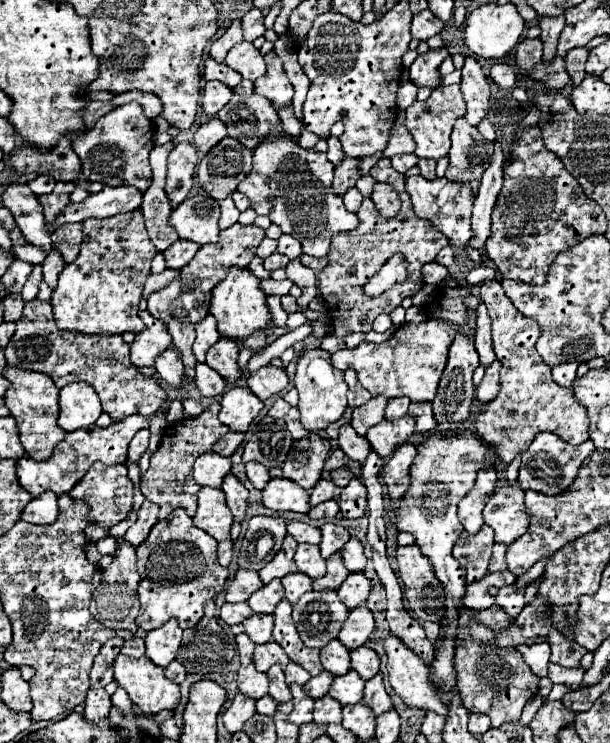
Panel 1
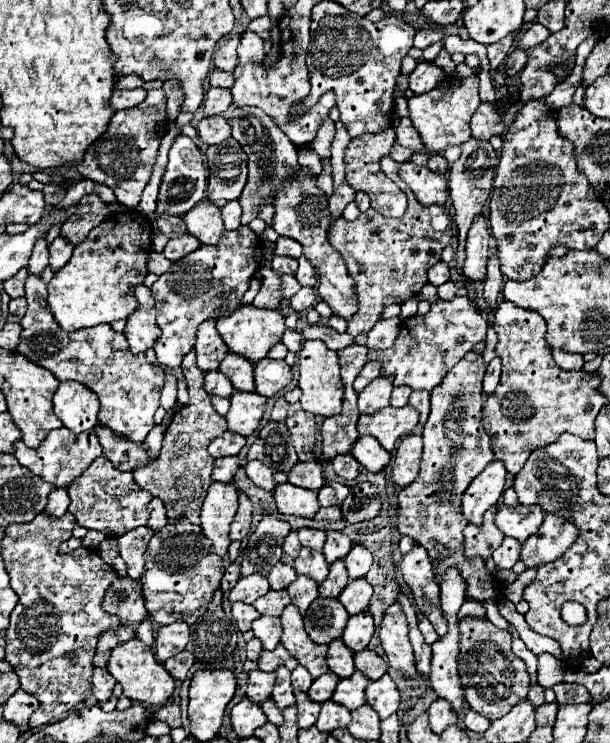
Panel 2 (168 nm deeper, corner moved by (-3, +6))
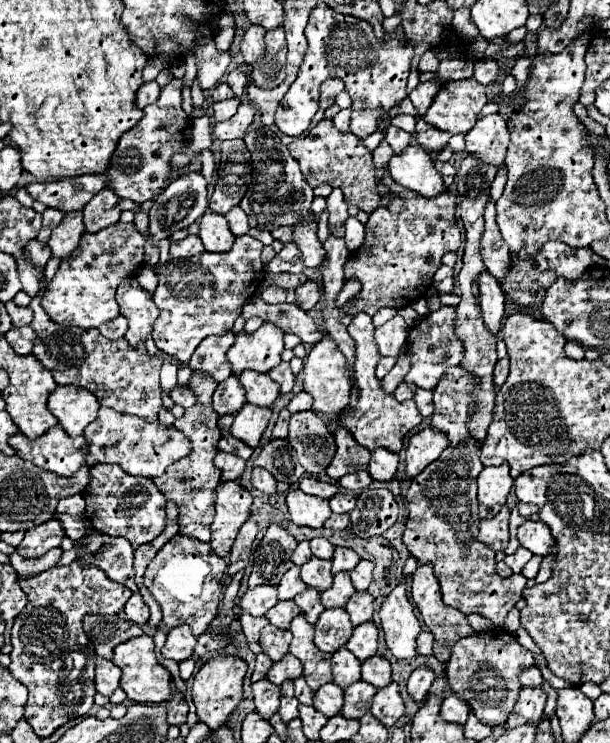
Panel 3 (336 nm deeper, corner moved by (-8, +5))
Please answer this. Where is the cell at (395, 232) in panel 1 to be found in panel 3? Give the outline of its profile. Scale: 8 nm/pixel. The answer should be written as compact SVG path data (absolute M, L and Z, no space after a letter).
M388 171L384 173L382 183L406 201L406 209L402 213L370 215L366 223L366 243L362 245L362 251L354 253L354 257L346 265L346 277L354 277L362 283L358 299L346 303L346 313L364 311L368 315L374 315L382 307L400 309L414 303L426 293L422 291L422 287L428 287L432 283L434 271L442 265L442 255L448 251L458 251L460 247L460 229L456 227L454 217L454 195L444 191L434 199L424 199L418 193L400 187Z

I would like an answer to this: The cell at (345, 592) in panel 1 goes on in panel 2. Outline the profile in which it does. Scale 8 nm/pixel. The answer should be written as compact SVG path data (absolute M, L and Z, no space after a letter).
M357 578L357 580L349 580L345 590L339 594L339 600L349 614L359 614L367 610L371 594L373 594L373 586L365 578Z

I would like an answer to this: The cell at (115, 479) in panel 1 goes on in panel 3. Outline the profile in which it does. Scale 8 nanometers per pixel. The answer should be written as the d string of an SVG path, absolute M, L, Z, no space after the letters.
M94 465L92 481L84 491L86 499L86 519L94 525L94 529L110 535L124 537L130 541L134 549L142 543L150 543L154 537L162 533L166 527L166 497L154 487L154 483L146 477L132 477L124 473L118 465Z

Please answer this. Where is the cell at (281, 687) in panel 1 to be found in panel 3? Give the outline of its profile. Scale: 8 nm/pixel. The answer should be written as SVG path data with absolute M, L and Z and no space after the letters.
M288 679L282 683L282 697L280 697L280 717L284 723L290 723L294 717L298 717L298 699L294 697L292 681Z

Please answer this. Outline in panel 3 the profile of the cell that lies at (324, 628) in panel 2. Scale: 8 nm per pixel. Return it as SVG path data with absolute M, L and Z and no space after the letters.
M326 609L316 623L314 643L320 651L334 653L348 643L352 629L354 627L344 609Z

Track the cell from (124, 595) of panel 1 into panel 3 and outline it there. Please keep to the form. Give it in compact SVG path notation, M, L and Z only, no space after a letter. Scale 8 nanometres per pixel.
M134 593L128 599L128 603L124 607L124 613L126 613L126 619L132 621L132 623L136 623L136 625L144 625L150 619L150 611L148 611L146 603L142 601L142 595L140 593Z

